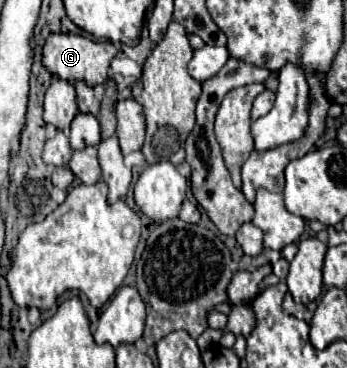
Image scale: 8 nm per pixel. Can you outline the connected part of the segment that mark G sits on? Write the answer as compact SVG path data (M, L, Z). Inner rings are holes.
M53 33L47 37L45 45L43 45L43 67L69 83L75 81L83 81L89 87L95 85L103 85L107 81L107 73L109 73L109 63L115 57L117 49L113 47L113 43L105 41L105 43L95 43L87 37L81 35L63 35L63 33Z

